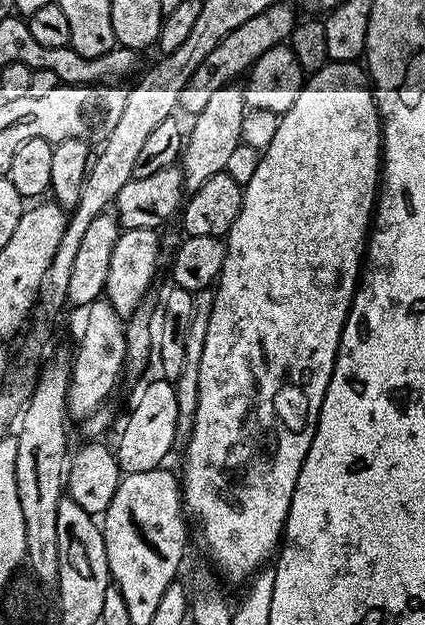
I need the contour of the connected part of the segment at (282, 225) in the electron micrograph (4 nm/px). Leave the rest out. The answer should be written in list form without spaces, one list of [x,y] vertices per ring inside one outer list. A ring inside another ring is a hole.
[[[329,62],[321,72],[314,73],[304,83],[297,94],[297,102],[293,102],[293,106],[289,106],[289,110],[278,117],[279,125],[276,126],[263,157],[256,162],[251,177],[245,180],[241,210],[225,237],[227,257],[219,271],[213,314],[209,314],[209,330],[205,330],[205,351],[201,354],[197,378],[197,414],[193,418],[191,437],[185,441],[187,453],[183,456],[181,491],[186,515],[195,516],[199,536],[203,539],[208,554],[215,559],[214,567],[219,567],[231,580],[246,581],[254,576],[280,547],[287,526],[287,511],[292,504],[293,490],[297,486],[297,474],[315,437],[319,411],[331,381],[331,371],[335,368],[339,339],[361,279],[361,265],[365,260],[369,229],[373,223],[377,193],[381,187],[381,121],[379,110],[375,106],[374,91],[366,83],[363,85],[355,80],[338,80],[335,77],[355,76],[358,72],[361,72],[358,63]]]

